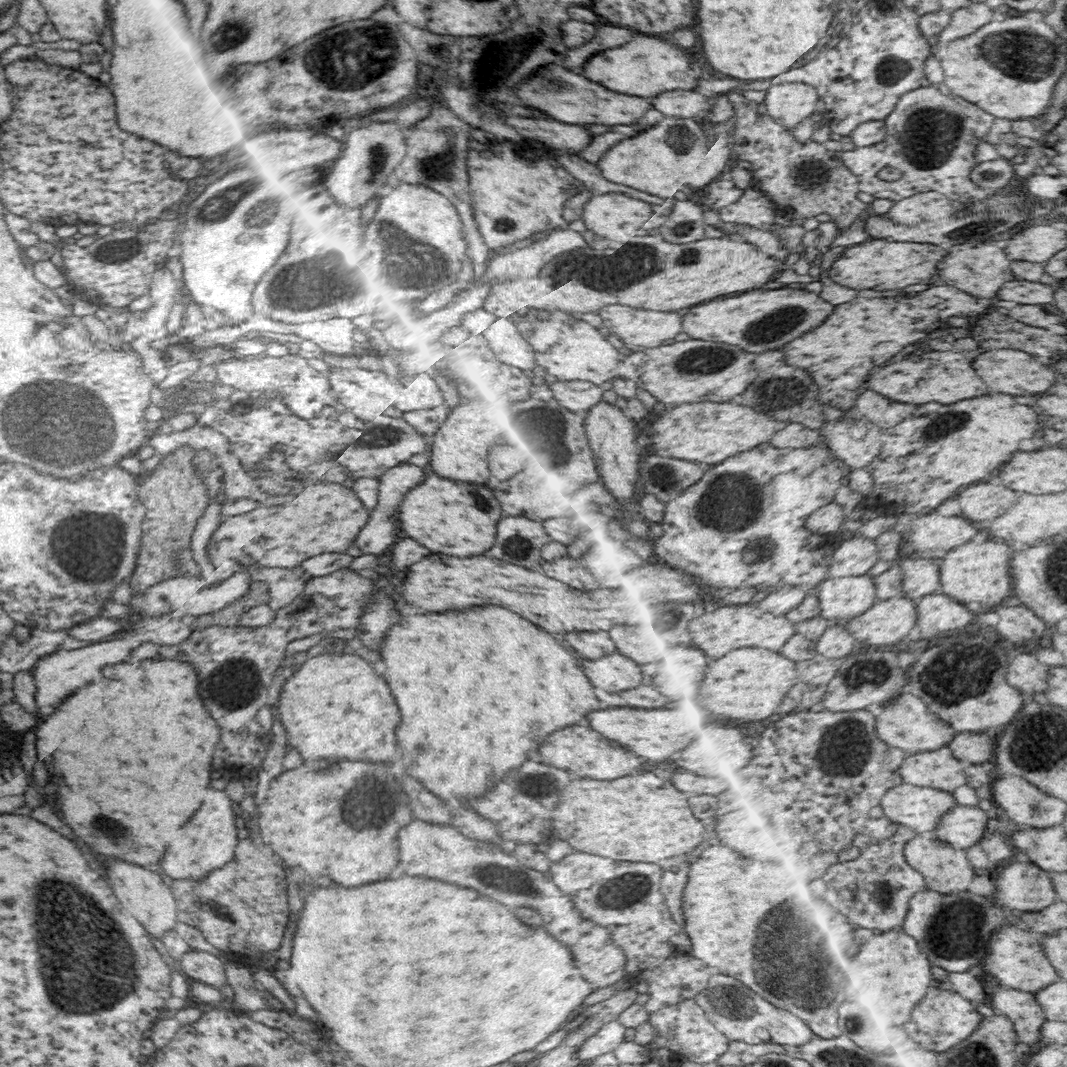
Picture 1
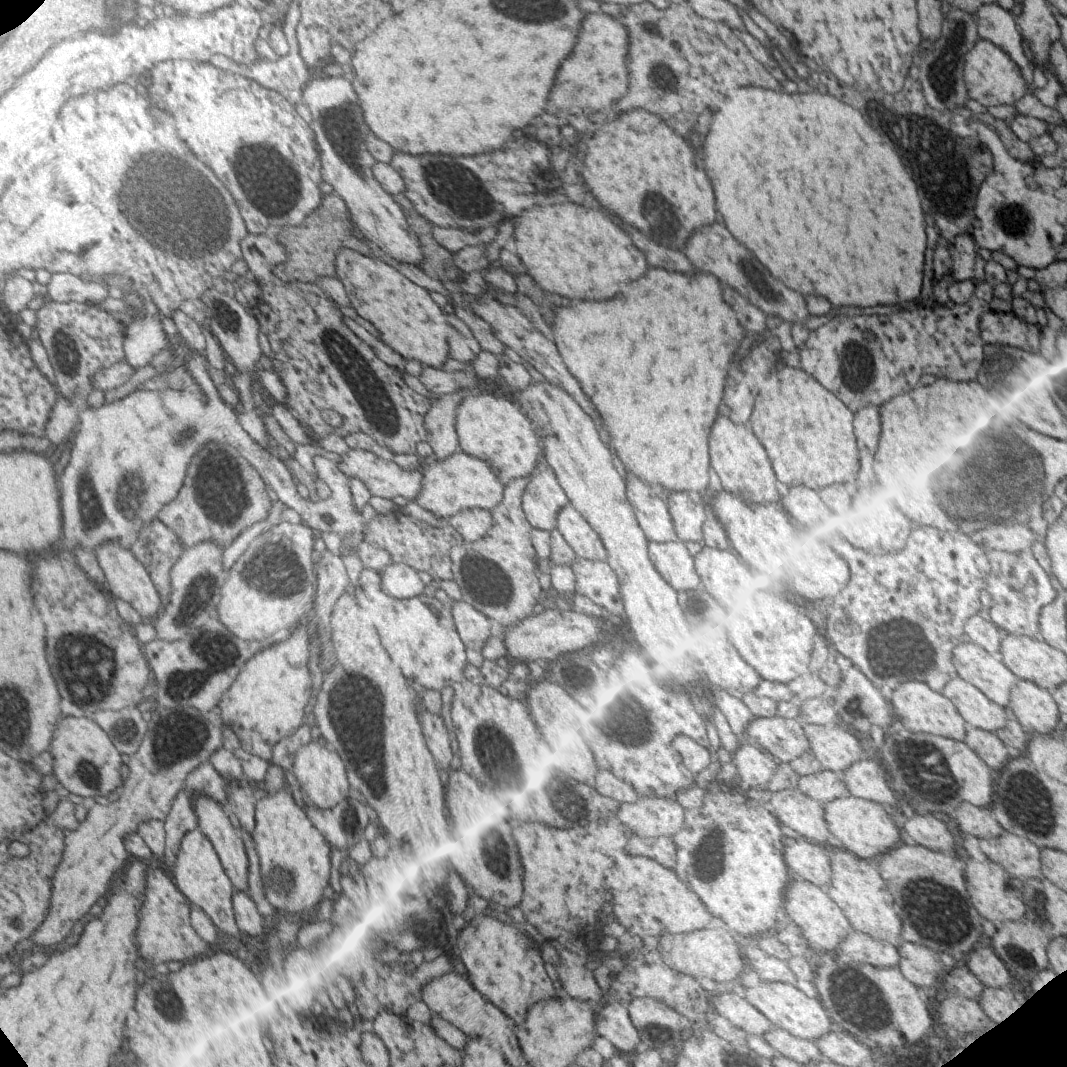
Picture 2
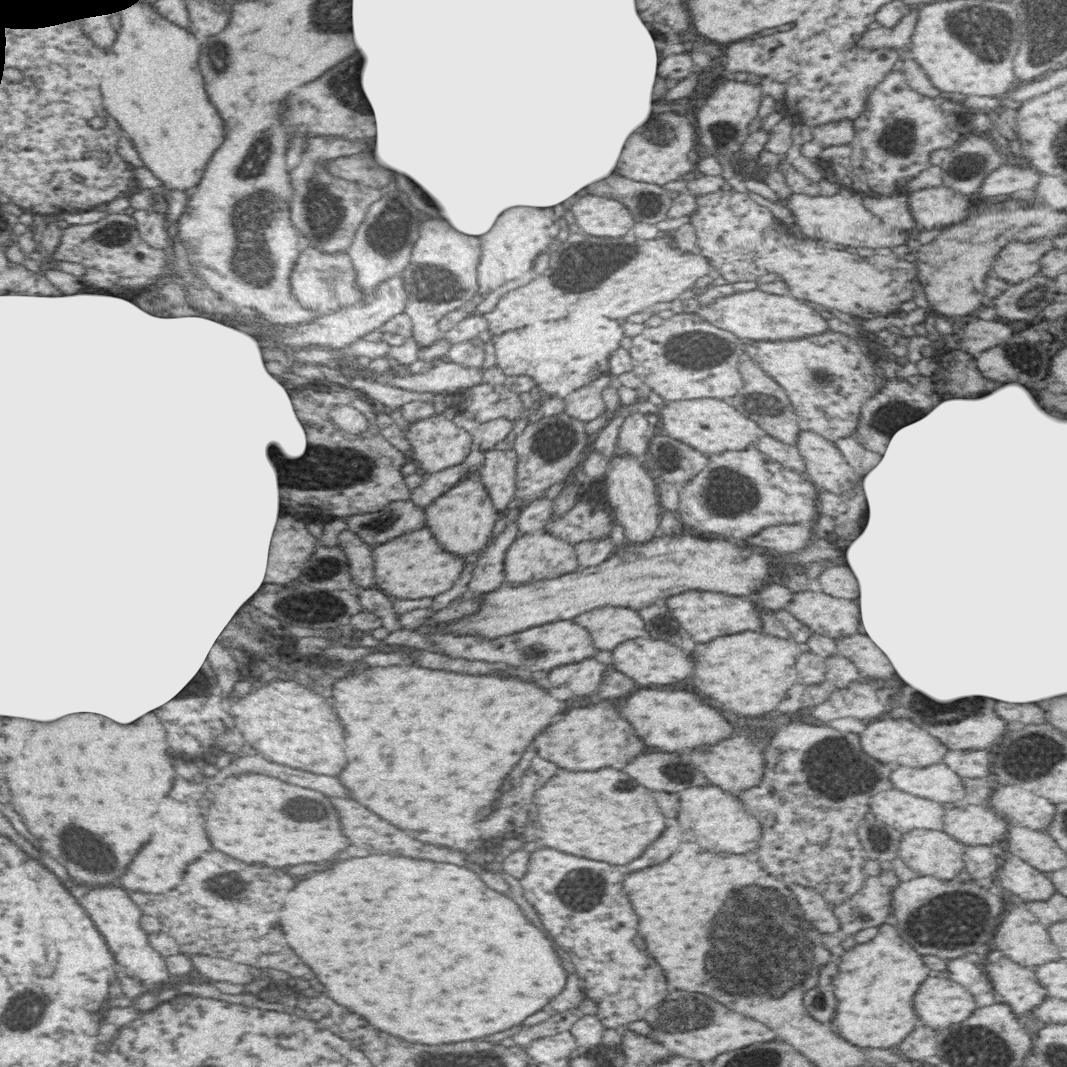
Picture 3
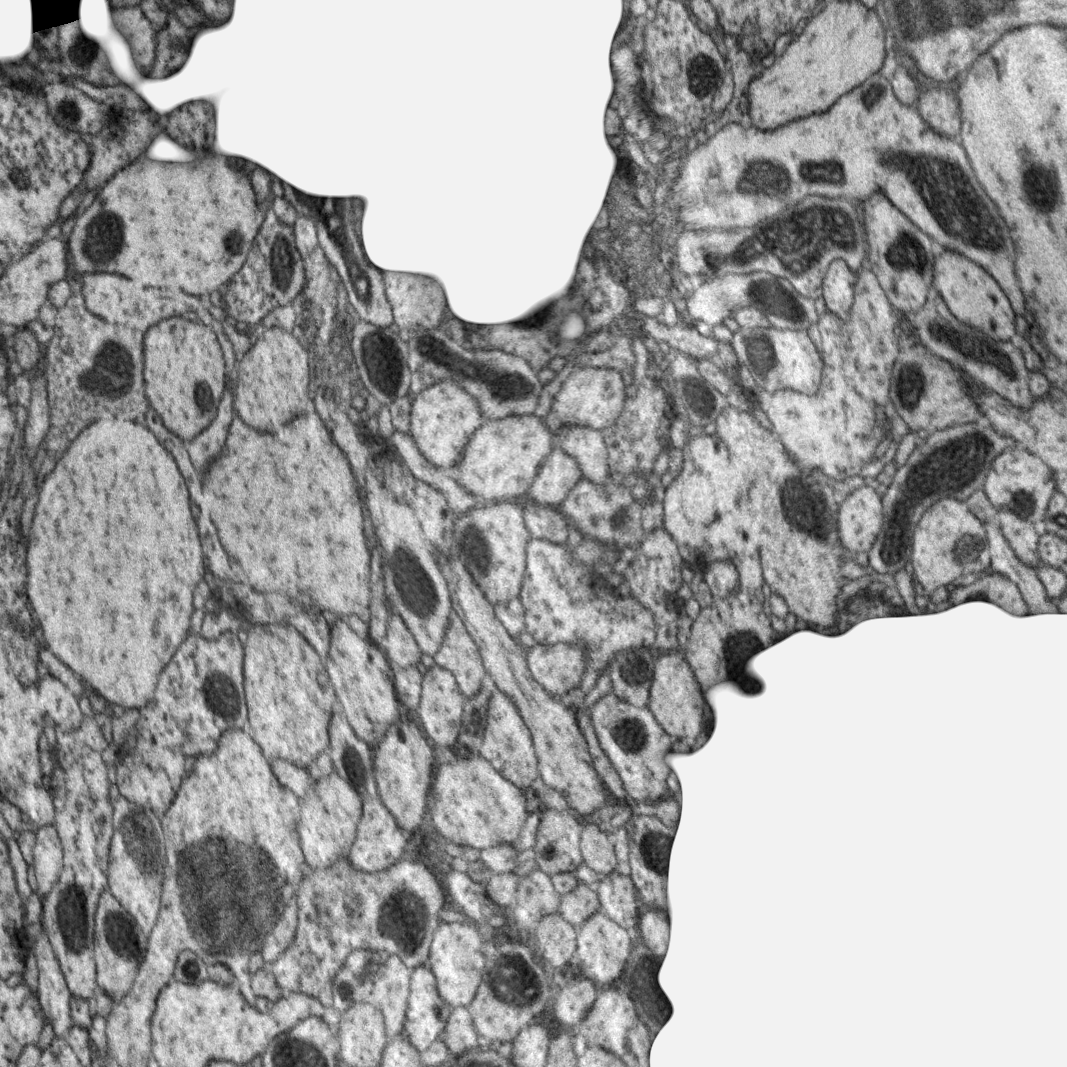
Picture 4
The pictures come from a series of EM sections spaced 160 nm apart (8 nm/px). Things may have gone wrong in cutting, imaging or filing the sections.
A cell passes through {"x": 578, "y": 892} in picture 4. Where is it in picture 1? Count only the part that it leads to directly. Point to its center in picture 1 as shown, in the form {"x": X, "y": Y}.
{"x": 920, "y": 578}

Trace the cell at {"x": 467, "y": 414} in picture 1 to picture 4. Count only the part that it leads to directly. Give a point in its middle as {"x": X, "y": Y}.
{"x": 502, "y": 459}

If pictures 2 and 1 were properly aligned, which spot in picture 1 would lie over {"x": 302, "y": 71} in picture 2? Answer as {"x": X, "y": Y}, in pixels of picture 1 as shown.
{"x": 24, "y": 671}

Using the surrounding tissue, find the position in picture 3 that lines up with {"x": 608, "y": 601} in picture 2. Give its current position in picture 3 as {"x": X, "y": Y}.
{"x": 617, "y": 535}

